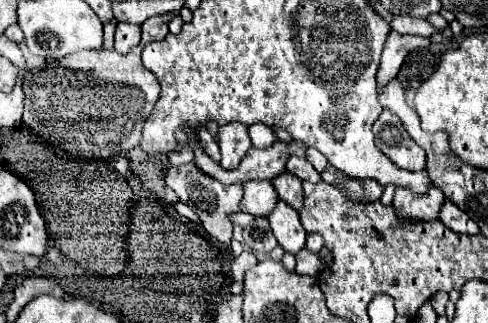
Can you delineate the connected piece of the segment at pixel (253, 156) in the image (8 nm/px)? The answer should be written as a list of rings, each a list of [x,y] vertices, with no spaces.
[[[278,141],[268,149],[256,149],[252,147],[246,155],[246,159],[232,171],[222,169],[216,161],[212,161],[208,155],[204,155],[204,151],[196,151],[196,167],[200,171],[204,171],[206,175],[210,175],[212,179],[224,183],[224,185],[232,185],[232,183],[246,183],[252,179],[274,179],[280,173],[284,173],[284,165],[288,161],[290,155],[307,159],[306,145],[300,141],[292,141],[290,145]]]

